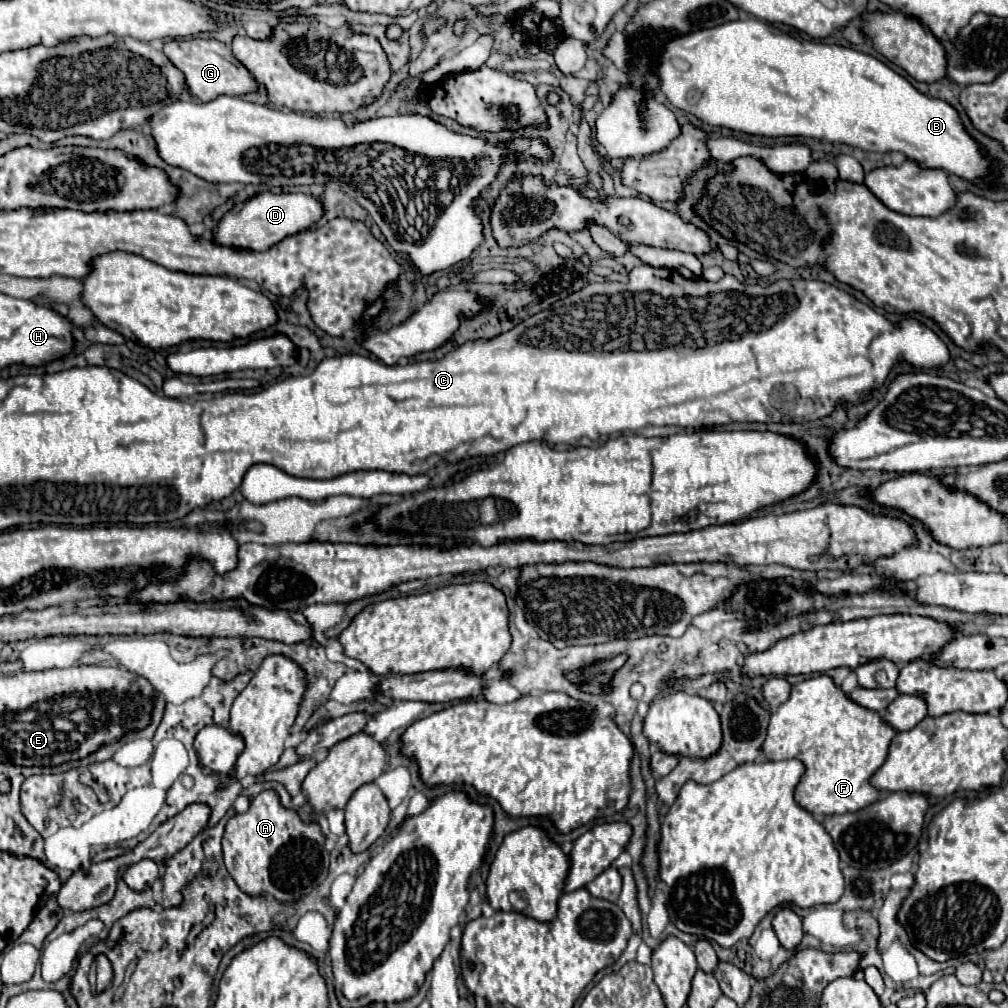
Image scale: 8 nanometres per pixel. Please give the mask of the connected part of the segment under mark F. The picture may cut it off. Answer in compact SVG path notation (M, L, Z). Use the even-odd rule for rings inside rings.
M819 674L795 684L791 690L791 698L771 714L771 724L767 728L763 752L765 752L765 760L799 758L805 764L807 770L795 790L795 800L813 816L823 818L833 814L857 812L879 800L881 792L873 788L869 780L887 760L889 744L895 734L897 732L881 718L879 712L859 706L833 682L831 676Z

